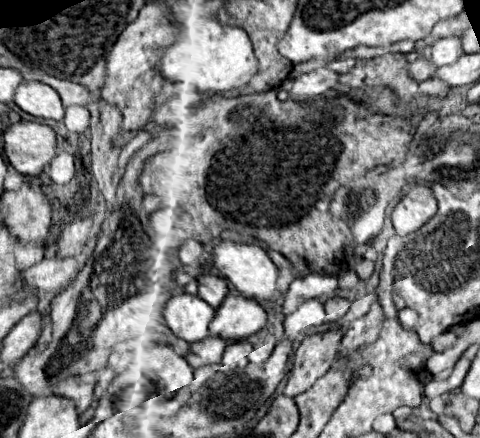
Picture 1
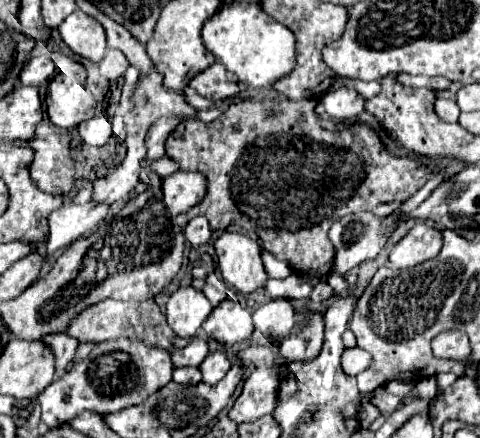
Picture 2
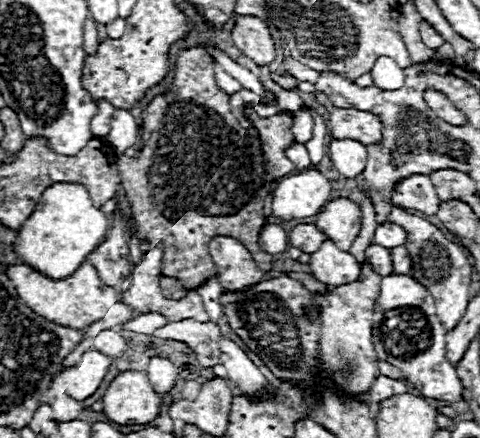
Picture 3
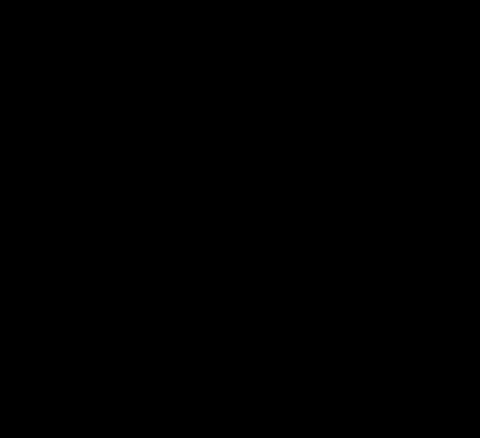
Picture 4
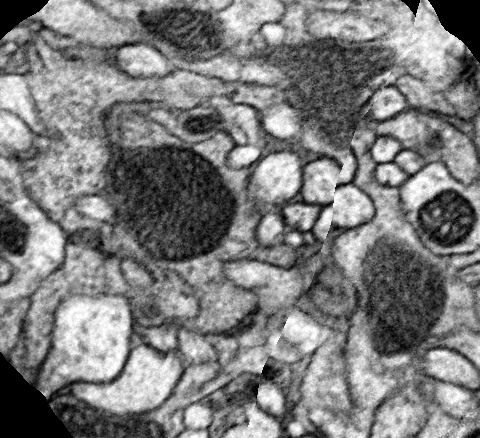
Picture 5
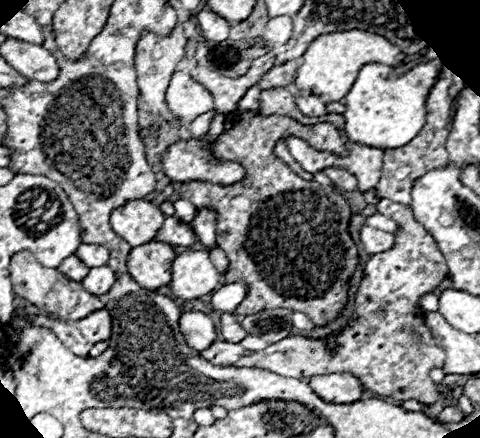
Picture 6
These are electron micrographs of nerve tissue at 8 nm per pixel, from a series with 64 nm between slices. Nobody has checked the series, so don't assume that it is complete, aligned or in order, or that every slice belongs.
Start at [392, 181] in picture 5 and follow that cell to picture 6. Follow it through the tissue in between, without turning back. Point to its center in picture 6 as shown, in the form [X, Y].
[94, 256]

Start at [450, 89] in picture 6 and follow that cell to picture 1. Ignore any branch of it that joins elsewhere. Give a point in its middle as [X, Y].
[266, 23]

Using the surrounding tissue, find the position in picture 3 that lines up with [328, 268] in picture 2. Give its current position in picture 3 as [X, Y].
[296, 110]

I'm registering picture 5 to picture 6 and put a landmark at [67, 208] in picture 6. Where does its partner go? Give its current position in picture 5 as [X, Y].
[418, 221]

